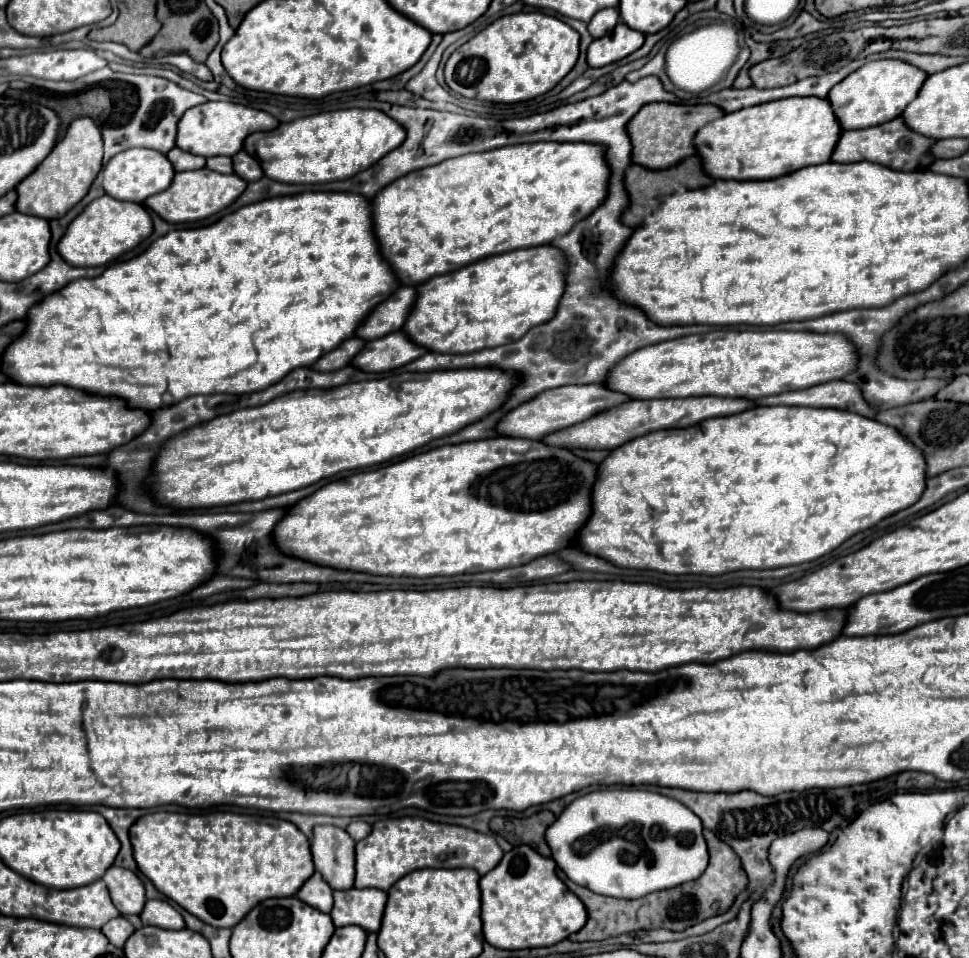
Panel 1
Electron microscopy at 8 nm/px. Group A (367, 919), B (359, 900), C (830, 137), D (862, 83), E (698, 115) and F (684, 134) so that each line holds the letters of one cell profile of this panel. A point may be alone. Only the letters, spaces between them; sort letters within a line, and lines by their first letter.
A B
C
D
E F

